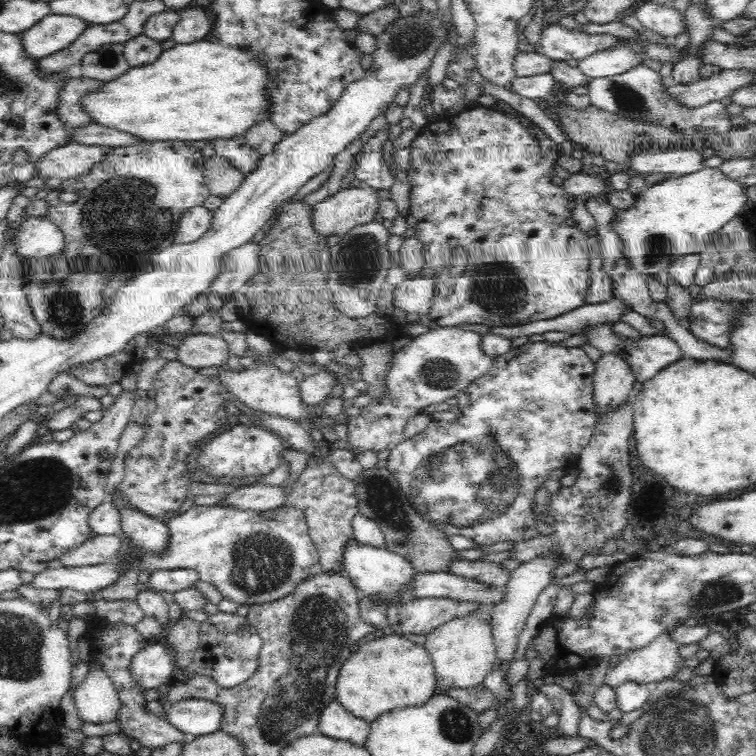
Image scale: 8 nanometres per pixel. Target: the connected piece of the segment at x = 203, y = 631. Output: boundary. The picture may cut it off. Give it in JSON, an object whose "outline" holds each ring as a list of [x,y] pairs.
{"outline":[[[219,610],[201,623],[199,631],[199,647],[193,661],[185,668],[185,674],[192,677],[202,674],[224,689],[242,684],[256,672],[262,639],[247,617]]]}

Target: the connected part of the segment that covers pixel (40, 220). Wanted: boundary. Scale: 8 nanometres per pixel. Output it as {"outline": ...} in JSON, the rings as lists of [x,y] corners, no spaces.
{"outline":[[[30,216],[25,218],[25,222],[14,231],[8,231],[12,234],[12,243],[16,247],[16,252],[21,258],[45,258],[50,256],[60,256],[64,252],[64,233],[62,233],[54,222],[43,217]]]}

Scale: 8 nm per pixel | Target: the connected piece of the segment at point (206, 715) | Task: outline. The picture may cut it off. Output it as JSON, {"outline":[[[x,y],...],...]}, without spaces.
{"outline":[[[185,699],[166,709],[166,716],[162,718],[184,734],[199,737],[220,729],[222,710],[216,702]]]}

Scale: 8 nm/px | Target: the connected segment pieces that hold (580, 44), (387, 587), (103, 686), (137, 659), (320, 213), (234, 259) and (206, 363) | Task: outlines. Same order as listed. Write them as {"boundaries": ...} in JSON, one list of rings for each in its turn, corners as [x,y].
{"boundaries":[[[[555,24],[543,28],[541,42],[534,45],[533,51],[544,53],[555,61],[565,61],[569,58],[582,60],[594,52],[606,50],[622,41],[625,39],[617,38],[611,34],[588,36],[583,32],[566,29]]],[[[354,539],[350,540],[344,548],[343,570],[351,583],[357,588],[358,598],[379,596],[383,602],[398,600],[408,582],[415,576],[413,567],[402,556],[389,552],[387,548],[376,548],[368,544],[360,544]]],[[[91,660],[88,663],[89,670],[84,680],[78,687],[74,688],[73,692],[77,715],[83,722],[90,724],[116,721],[118,710],[120,710],[122,704],[120,703],[120,698],[114,688],[113,682],[110,680],[110,677],[99,668],[99,664]]],[[[163,639],[150,641],[132,658],[132,679],[144,690],[167,687],[175,668],[174,656],[174,649]]],[[[367,184],[340,189],[313,206],[314,229],[326,238],[332,234],[342,236],[356,226],[373,222],[378,202],[380,196],[377,189]]],[[[248,241],[227,252],[221,260],[220,274],[210,284],[209,292],[215,292],[225,299],[235,293],[258,272],[259,250],[259,243]]],[[[220,334],[184,335],[176,359],[192,368],[220,368],[228,360],[229,346]]]]}

